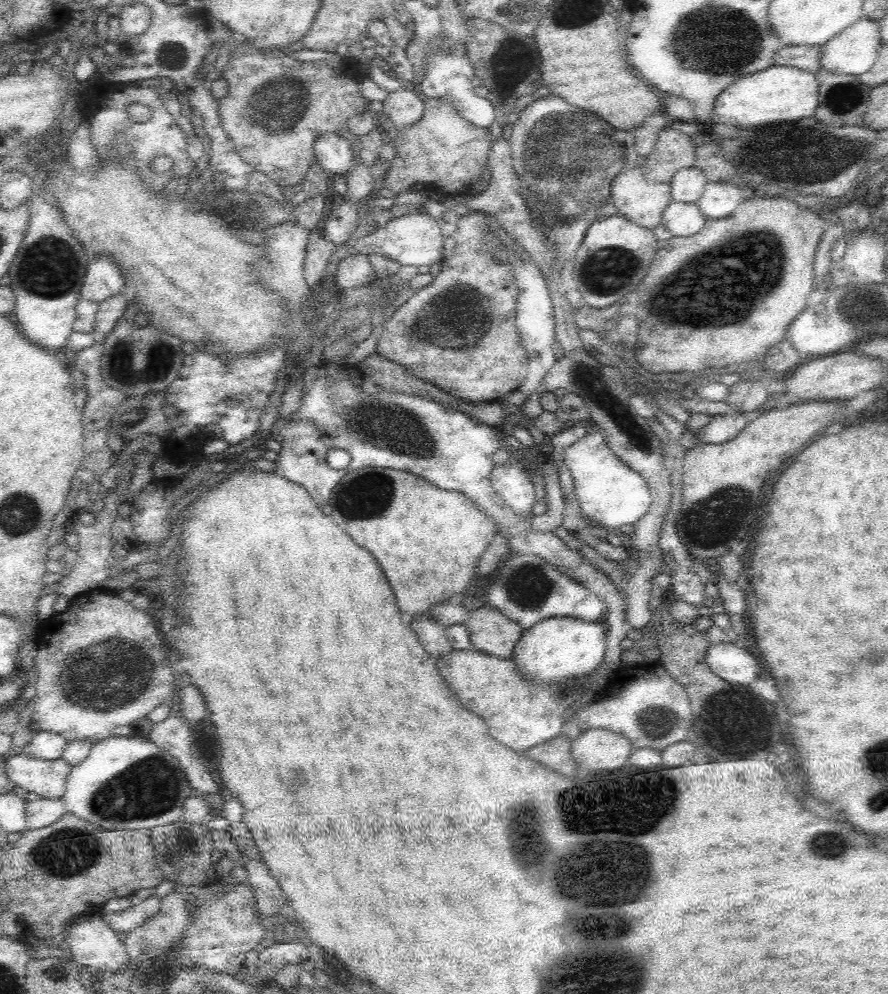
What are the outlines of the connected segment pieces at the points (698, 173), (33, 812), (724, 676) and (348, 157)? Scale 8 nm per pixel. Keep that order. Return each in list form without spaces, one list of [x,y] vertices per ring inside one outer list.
[[[695,166],[678,170],[670,182],[672,201],[697,203],[706,183],[705,174]]]
[[[38,796],[30,802],[25,802],[25,808],[28,829],[45,828],[68,812],[62,799],[50,800]]]
[[[730,642],[711,644],[705,661],[720,679],[738,684],[752,684],[760,668],[760,662],[745,647]]]
[[[322,134],[313,145],[314,159],[331,174],[348,173],[354,164],[352,141],[341,134]]]

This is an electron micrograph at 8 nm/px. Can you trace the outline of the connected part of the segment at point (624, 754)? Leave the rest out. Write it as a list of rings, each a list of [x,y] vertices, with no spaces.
[[[606,729],[583,730],[571,744],[571,755],[581,773],[616,770],[627,764],[631,742],[623,734]]]

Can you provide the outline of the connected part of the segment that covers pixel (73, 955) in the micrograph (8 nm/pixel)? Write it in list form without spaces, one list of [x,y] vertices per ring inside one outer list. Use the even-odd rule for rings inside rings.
[[[100,914],[94,916],[82,916],[70,922],[66,928],[66,945],[68,945],[68,957],[82,969],[86,970],[88,975],[96,977],[96,970],[100,972],[98,976],[104,973],[118,973],[118,970],[124,970],[126,964],[130,962],[125,945],[116,937],[117,932],[110,928],[110,925]]]

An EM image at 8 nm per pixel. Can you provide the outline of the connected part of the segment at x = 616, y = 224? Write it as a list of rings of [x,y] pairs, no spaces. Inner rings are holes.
[[[620,214],[604,216],[602,220],[594,220],[594,224],[589,226],[582,244],[578,247],[576,266],[574,266],[574,278],[578,278],[578,289],[581,292],[585,304],[601,309],[602,307],[613,305],[622,298],[629,295],[634,288],[640,284],[644,278],[650,263],[654,260],[657,251],[657,238],[652,229],[640,226]]]

